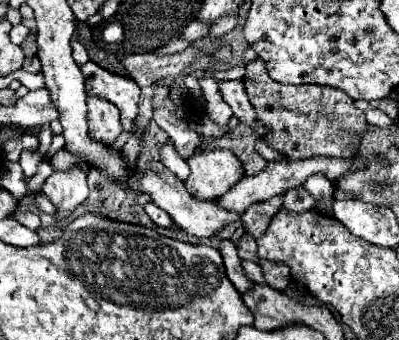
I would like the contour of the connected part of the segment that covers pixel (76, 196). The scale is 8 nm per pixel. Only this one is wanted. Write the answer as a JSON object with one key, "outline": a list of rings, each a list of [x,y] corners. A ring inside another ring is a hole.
{"outline":[[[74,166],[70,168],[68,172],[64,170],[54,170],[54,174],[42,184],[42,194],[46,194],[50,198],[50,202],[58,208],[56,216],[58,218],[64,218],[68,216],[78,204],[82,204],[86,198],[88,198],[88,184],[86,184],[86,174],[82,174],[84,170],[80,166]]]}

